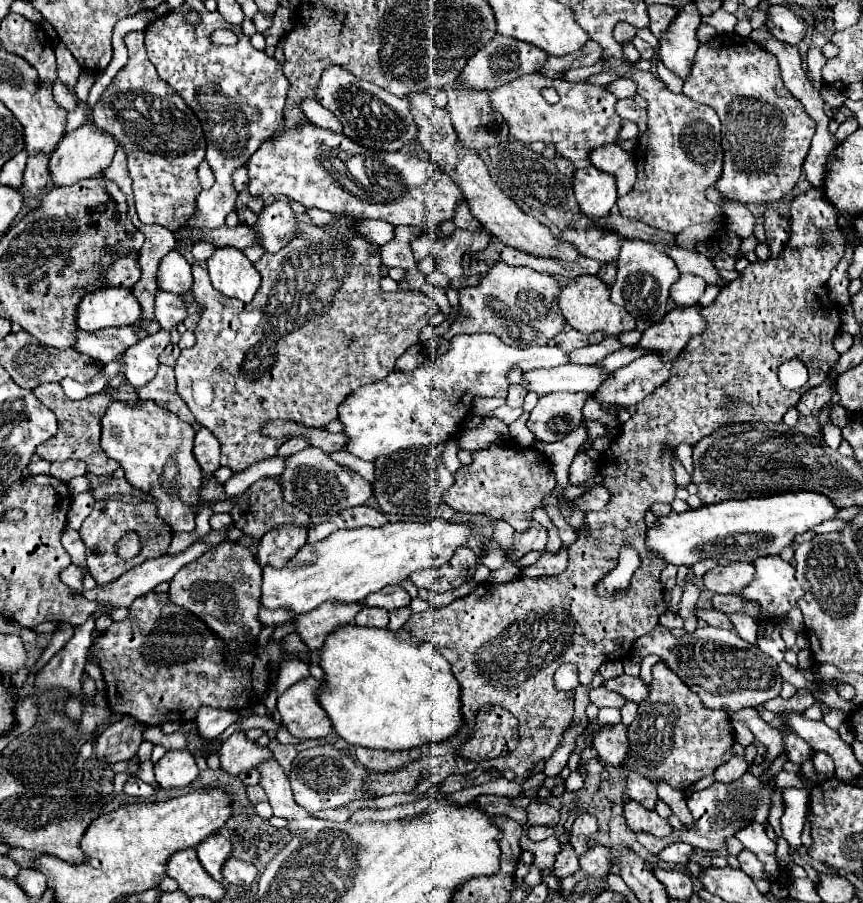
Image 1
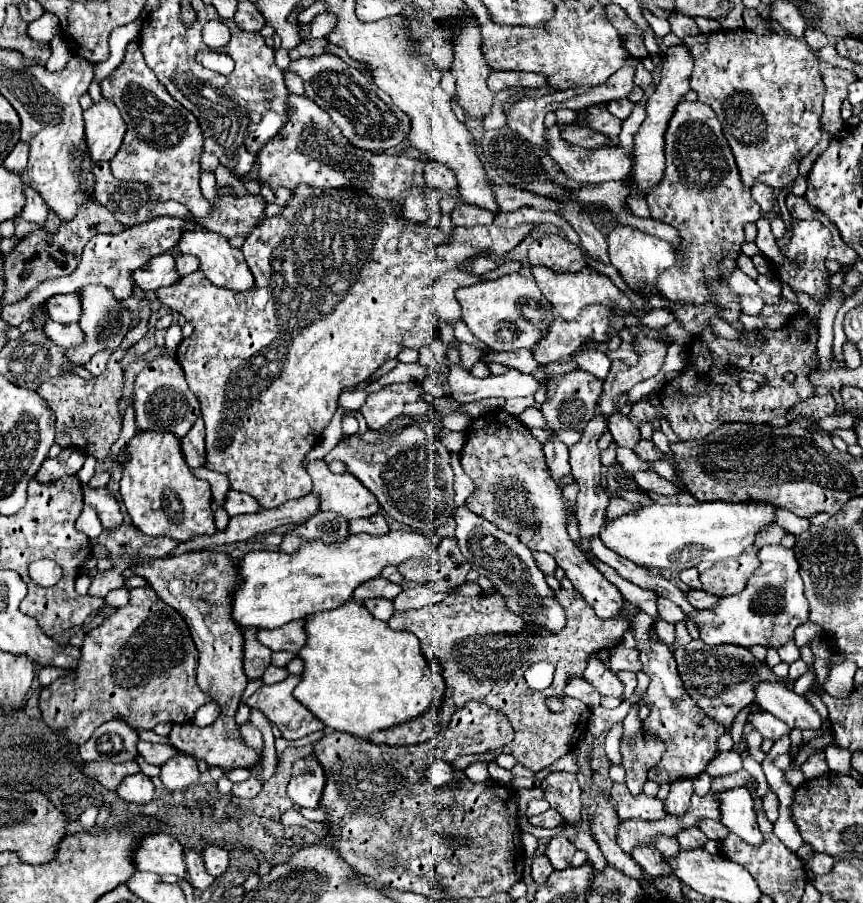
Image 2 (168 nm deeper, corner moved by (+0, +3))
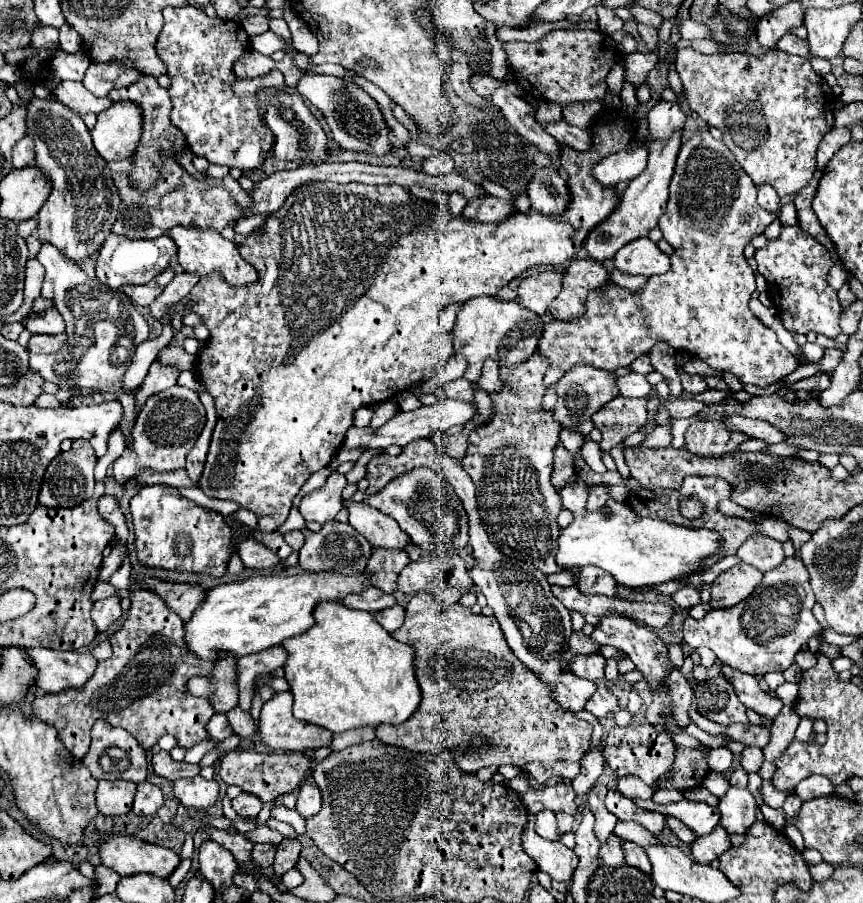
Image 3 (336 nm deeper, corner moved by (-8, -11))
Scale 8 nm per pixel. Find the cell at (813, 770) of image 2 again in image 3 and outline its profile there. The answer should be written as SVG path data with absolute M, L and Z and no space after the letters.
M809 776L795 788L795 794L801 796L801 800L813 800L825 794L833 794L833 790L835 786L825 776Z

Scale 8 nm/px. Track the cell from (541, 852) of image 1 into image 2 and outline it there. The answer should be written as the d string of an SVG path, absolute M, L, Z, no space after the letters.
M535 856L533 864L531 864L531 878L535 880L537 886L541 886L543 882L547 882L549 874L553 872L553 866L549 862L547 856Z

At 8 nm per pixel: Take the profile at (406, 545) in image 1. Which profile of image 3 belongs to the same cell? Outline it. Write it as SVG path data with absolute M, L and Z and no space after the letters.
M367 570L357 572L355 576L343 576L339 572L251 576L229 584L219 584L207 592L205 602L195 610L191 622L185 624L185 640L191 652L211 662L225 652L237 658L253 654L307 632L315 624L313 612L319 602L341 602L343 596L363 592L367 586Z

